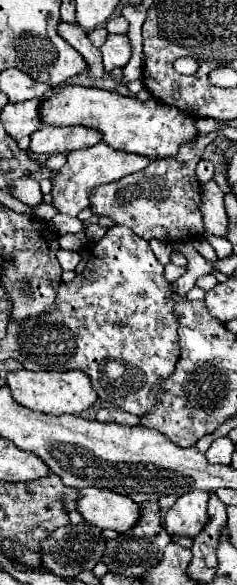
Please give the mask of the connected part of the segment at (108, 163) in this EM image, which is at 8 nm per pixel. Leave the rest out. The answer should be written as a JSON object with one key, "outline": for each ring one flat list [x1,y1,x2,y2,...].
{"outline":[[98,142,96,146,90,146,90,148,74,150,74,152,68,154,68,160,60,168,60,172,52,178,52,198,54,198,54,206,62,214,78,216,80,210,88,208,88,196,90,196,90,190,94,186,116,182,116,180,120,180,120,178,124,178,128,174,134,174,138,170,144,170,150,162,152,162,150,158,142,158,138,154,114,150,114,148,106,146,104,142]]}

